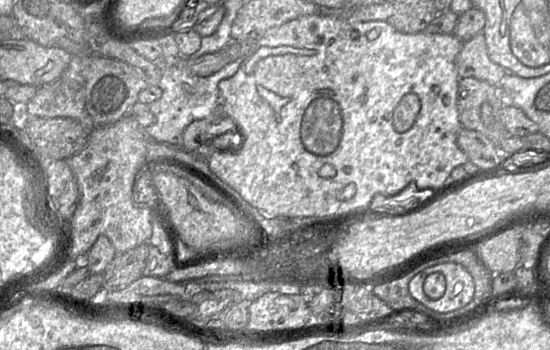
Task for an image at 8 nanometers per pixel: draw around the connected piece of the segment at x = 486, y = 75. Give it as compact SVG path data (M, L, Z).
M483 33L463 42L461 52L456 58L456 68L459 78L475 78L493 86L498 86L507 73L505 69L491 61Z

